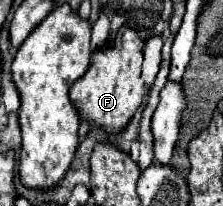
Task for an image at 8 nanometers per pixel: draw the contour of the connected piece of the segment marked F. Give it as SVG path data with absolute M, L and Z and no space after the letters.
M123 25L115 39L107 41L91 55L91 65L87 73L73 83L69 95L81 117L87 117L91 125L101 125L105 131L117 133L127 121L133 117L137 107L143 101L145 83L141 79L141 63L143 63L143 39L137 29Z

